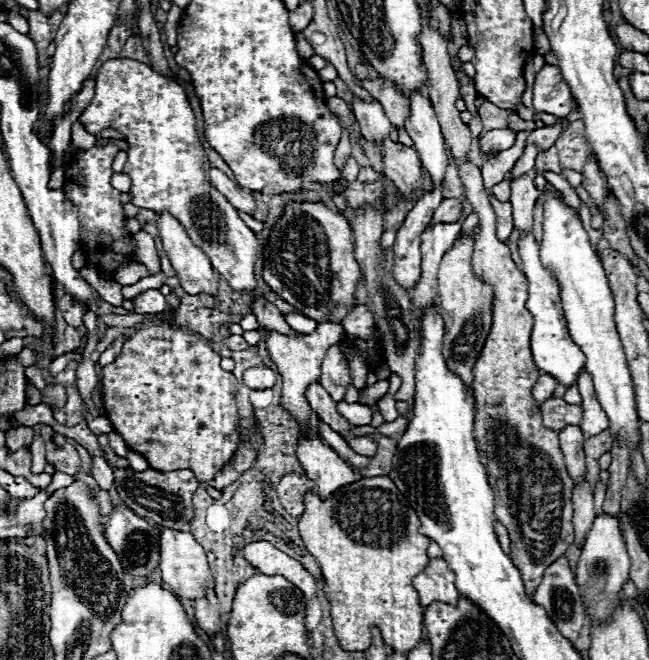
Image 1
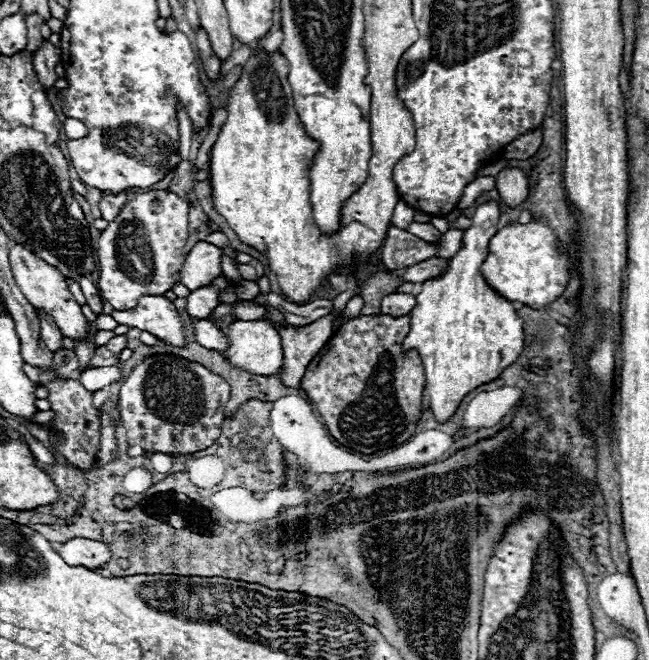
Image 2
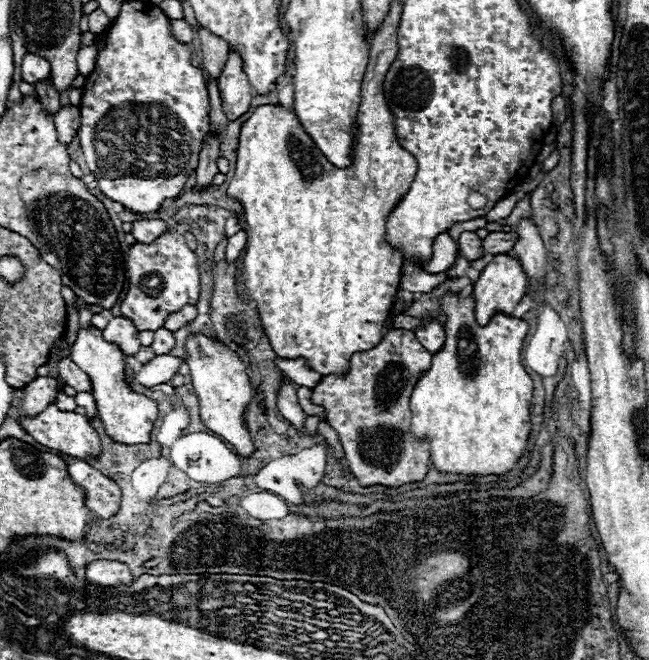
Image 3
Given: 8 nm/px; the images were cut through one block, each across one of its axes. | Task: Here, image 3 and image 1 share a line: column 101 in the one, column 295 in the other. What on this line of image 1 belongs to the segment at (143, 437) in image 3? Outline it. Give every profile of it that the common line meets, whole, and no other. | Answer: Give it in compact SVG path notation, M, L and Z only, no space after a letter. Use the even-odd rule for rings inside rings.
M318 324L316 332L312 334L302 334L302 332L280 334L276 330L266 332L266 352L270 354L272 362L278 366L278 372L282 376L282 406L296 418L296 422L302 426L302 432L306 434L318 434L318 430L308 424L308 414L312 412L312 408L304 392L308 384L320 380L320 362L324 360L328 346L338 344L342 336L344 336L342 324Z

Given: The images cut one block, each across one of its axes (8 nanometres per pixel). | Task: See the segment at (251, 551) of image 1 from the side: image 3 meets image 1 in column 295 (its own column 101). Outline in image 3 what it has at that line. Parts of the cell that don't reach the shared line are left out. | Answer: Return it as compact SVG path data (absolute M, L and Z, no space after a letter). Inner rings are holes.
M94 560L94 562L86 564L86 578L100 586L132 582L132 574L130 574L128 566L118 560Z

